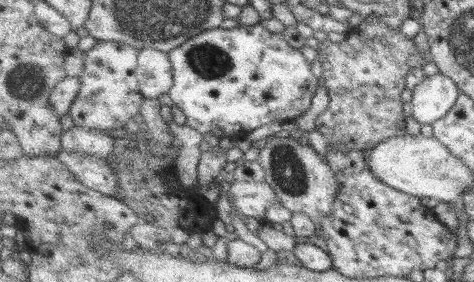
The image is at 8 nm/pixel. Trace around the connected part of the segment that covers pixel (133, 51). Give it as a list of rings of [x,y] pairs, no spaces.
[[[99,41],[84,60],[84,69],[78,77],[83,81],[82,92],[71,106],[74,125],[111,131],[125,128],[137,114],[142,114],[146,96],[138,77],[140,49],[123,42]]]

